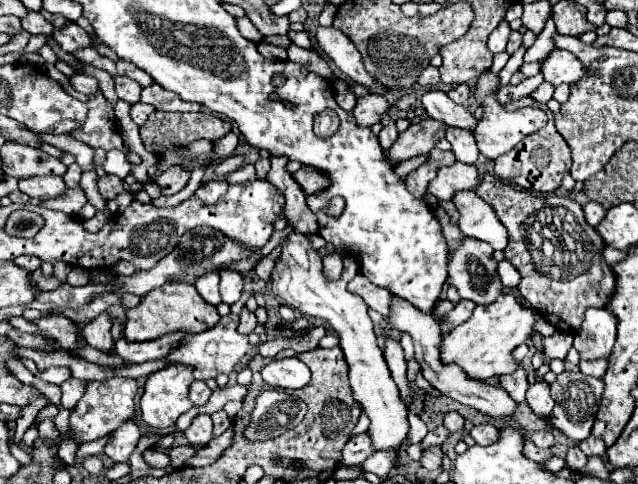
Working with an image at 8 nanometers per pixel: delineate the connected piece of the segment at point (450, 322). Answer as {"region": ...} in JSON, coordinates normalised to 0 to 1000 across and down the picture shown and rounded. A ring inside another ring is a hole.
{"region":[[[721,622],[705,647],[699,647],[699,651],[693,655],[693,671],[690,671],[690,676],[693,676],[693,692],[705,688],[712,676],[718,676],[724,663],[730,663],[730,659],[740,651],[743,634],[746,634],[746,626]]]}

